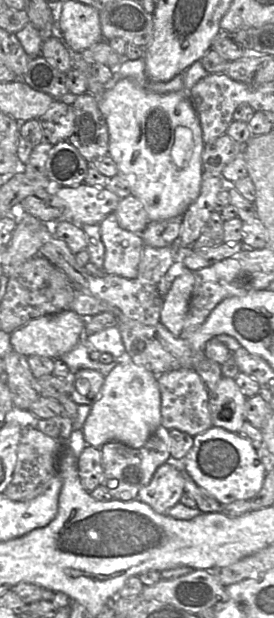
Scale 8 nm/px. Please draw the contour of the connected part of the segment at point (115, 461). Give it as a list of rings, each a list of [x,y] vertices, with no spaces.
[[[160,426],[140,448],[118,441],[108,442],[100,448],[104,468],[101,485],[107,488],[113,499],[129,501],[137,498],[138,492],[151,481],[157,468],[171,458],[168,434],[169,430]]]

